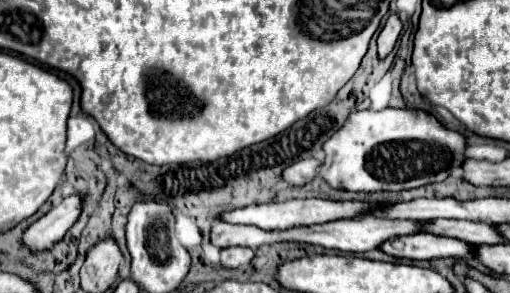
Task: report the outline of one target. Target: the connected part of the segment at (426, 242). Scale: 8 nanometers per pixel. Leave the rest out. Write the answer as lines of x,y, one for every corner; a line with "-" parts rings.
414,234
402,238
390,238
382,244
386,254
396,258
410,258
410,260
432,260
432,258
474,258
474,244
462,242
458,238
446,238
436,234

